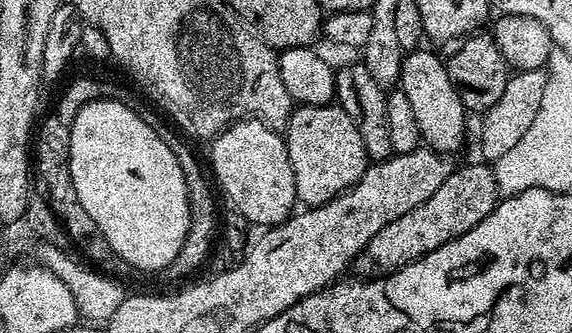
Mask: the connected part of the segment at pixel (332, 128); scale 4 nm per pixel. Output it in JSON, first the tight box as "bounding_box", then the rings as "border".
{"bounding_box":[284,103,368,206],"border":[[[336,103],[328,105],[298,105],[290,114],[290,121],[284,130],[288,159],[292,163],[292,175],[296,179],[296,195],[303,206],[323,205],[336,199],[346,190],[352,188],[364,175],[368,158],[364,151],[364,143],[352,119],[348,119],[348,111],[344,111]]]}

